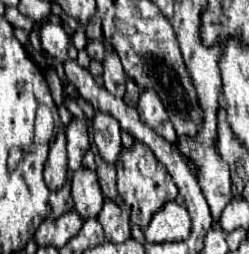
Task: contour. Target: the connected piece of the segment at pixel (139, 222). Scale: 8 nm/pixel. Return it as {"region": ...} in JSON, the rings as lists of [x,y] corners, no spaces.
{"region":[[[136,144],[136,146],[130,148],[130,150],[122,150],[122,154],[120,154],[118,162],[116,162],[116,168],[118,168],[118,194],[122,196],[122,200],[124,200],[124,204],[126,204],[126,208],[128,208],[128,212],[130,212],[130,222],[136,224],[136,226],[140,226],[140,228],[144,230],[144,228],[150,224],[152,216],[154,216],[168,200],[174,200],[174,198],[178,196],[178,188],[176,188],[176,184],[174,184],[172,176],[166,172],[166,168],[162,168],[162,164],[156,166],[154,176],[150,176],[150,178],[148,178],[148,176],[142,176],[140,168],[138,168],[140,158],[144,156],[142,150],[144,150],[144,148],[142,148],[140,144]]]}

